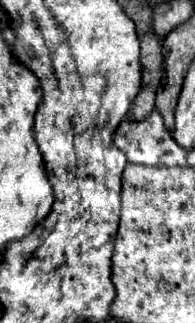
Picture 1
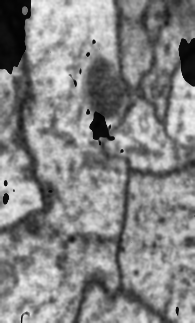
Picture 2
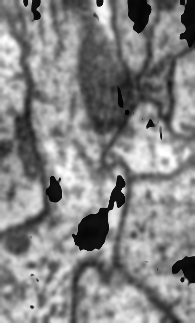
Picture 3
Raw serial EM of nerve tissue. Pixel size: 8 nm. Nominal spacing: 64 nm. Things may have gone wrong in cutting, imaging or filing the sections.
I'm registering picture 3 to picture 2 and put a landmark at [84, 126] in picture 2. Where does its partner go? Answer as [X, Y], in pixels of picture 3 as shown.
[87, 132]

